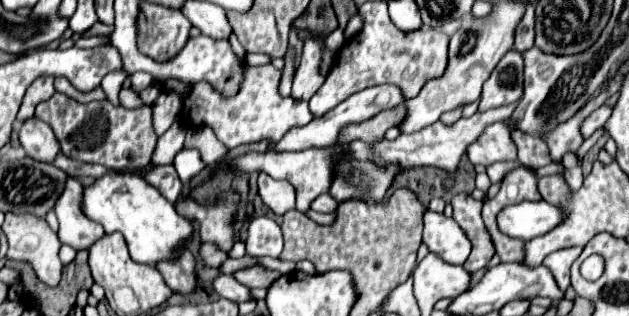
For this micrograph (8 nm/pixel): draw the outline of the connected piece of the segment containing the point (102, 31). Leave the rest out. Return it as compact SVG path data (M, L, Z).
M96 22L90 29L82 34L82 37L91 37L96 35L110 36L114 31L114 26L104 25Z

